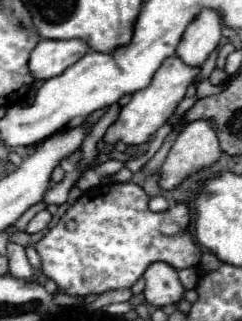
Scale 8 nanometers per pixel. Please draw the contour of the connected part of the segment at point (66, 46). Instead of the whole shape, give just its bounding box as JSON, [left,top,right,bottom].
[29,39,89,81]

